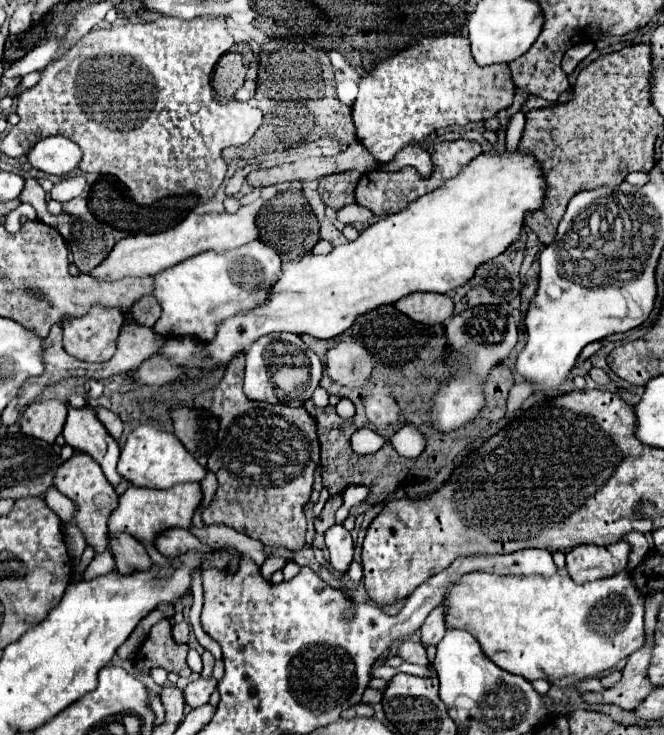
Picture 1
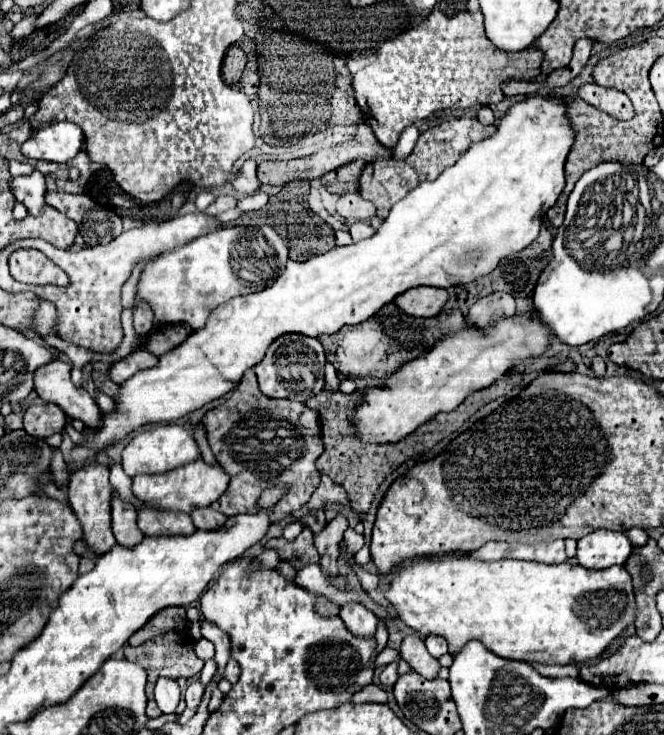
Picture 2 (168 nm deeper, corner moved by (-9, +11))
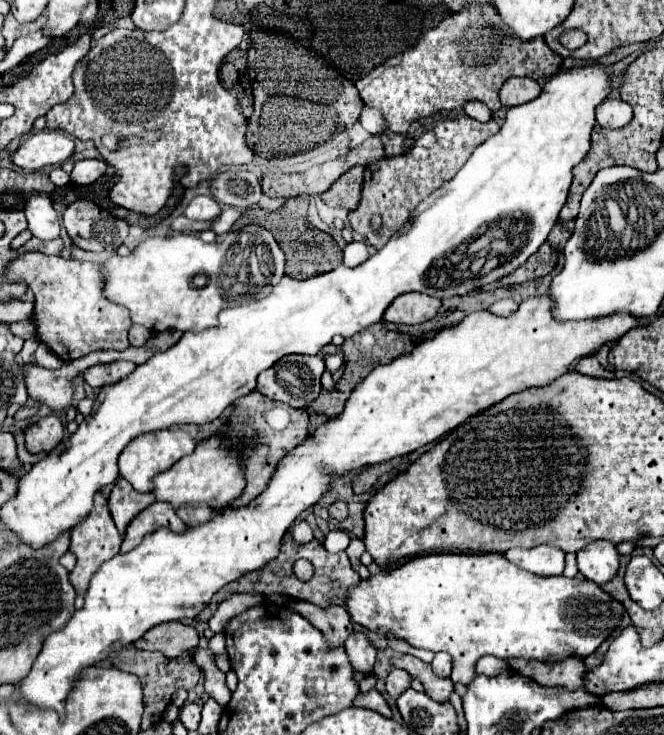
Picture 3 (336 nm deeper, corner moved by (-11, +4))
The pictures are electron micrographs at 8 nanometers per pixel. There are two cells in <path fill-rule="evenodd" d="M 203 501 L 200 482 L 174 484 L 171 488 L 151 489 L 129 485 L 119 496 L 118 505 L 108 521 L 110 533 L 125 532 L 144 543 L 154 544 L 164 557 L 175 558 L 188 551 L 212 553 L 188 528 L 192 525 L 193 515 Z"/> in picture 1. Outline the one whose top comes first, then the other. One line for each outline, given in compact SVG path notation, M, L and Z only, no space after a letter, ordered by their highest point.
M200 482L174 484L171 488L151 489L129 485L124 494L119 496L118 505L108 521L110 533L125 532L144 543L155 543L159 533L169 528L188 529L192 525L193 515L203 501Z
M173 527L159 533L154 545L158 552L168 559L181 556L188 551L212 553L212 548L206 547L186 528Z

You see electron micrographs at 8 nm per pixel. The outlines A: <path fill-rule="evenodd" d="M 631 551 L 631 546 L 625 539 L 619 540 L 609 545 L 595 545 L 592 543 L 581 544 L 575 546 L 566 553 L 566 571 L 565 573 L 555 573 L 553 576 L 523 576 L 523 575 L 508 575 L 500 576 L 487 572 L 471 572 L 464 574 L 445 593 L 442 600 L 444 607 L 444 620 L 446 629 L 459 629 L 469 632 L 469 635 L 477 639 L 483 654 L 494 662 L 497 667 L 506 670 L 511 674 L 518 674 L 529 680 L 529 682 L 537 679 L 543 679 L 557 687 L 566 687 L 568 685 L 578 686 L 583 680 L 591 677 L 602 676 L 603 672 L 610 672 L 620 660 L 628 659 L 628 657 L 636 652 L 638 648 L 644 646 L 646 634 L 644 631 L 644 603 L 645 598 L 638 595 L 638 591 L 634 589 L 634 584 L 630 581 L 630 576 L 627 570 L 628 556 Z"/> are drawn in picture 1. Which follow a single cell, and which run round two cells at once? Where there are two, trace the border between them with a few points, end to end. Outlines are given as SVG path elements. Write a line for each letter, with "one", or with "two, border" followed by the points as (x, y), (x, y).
A: two, border (626, 570), (581, 583), (576, 582), (565, 572)

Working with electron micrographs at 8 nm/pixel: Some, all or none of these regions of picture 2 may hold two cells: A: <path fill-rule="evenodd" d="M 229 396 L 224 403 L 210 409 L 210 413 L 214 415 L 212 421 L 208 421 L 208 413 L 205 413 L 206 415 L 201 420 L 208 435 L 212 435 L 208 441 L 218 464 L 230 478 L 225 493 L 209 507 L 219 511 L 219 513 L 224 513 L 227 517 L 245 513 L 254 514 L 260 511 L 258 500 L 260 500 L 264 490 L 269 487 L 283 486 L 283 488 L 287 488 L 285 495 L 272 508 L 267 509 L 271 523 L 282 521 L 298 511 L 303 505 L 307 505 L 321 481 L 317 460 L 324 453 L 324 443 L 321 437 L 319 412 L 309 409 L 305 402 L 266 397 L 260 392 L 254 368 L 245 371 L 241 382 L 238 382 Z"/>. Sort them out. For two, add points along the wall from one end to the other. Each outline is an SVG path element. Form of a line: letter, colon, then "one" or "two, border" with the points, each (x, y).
A: one

